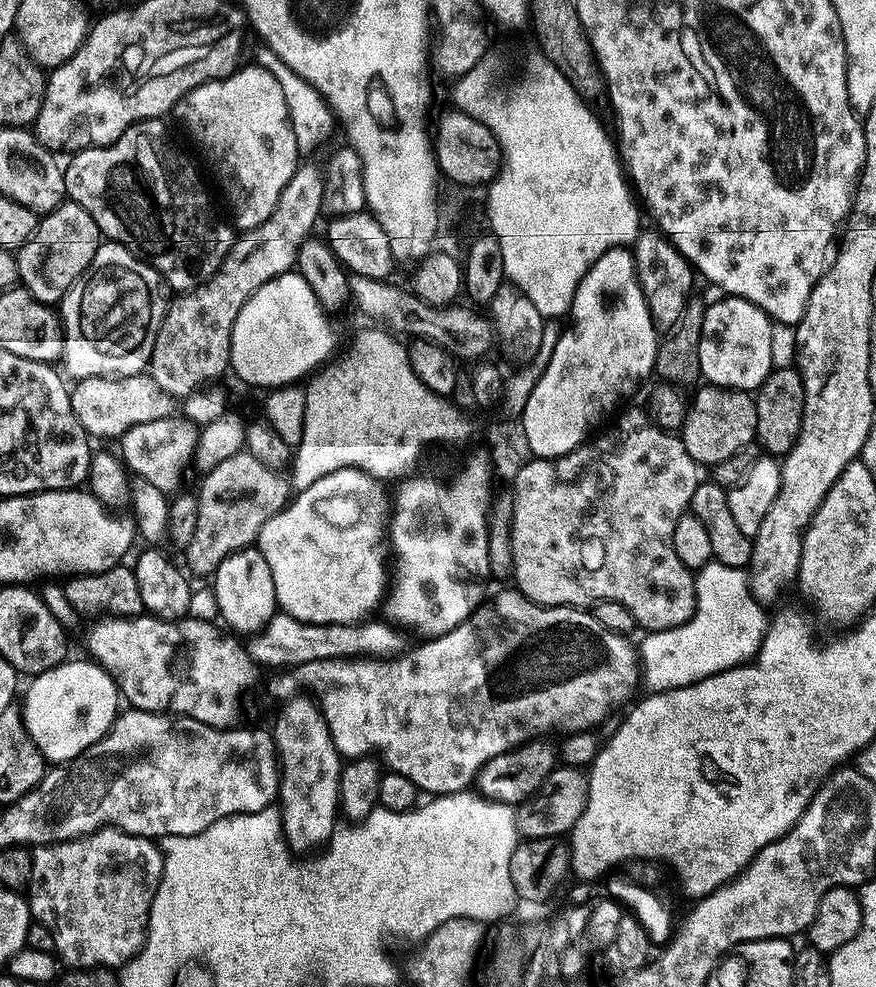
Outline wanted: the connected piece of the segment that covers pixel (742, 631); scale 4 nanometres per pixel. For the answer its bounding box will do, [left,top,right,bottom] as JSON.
[638,562,770,692]

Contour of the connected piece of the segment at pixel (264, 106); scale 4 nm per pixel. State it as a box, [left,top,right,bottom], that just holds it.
[174,67,301,230]

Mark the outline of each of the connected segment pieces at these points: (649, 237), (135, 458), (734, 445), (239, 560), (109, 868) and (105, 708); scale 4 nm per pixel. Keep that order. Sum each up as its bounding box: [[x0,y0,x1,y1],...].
[[631,228,694,330],[119,415,198,494],[682,383,758,466],[210,546,278,633],[30,827,164,970],[22,660,120,764]]

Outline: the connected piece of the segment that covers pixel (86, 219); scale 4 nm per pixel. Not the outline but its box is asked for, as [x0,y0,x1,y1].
[15,202,102,305]

